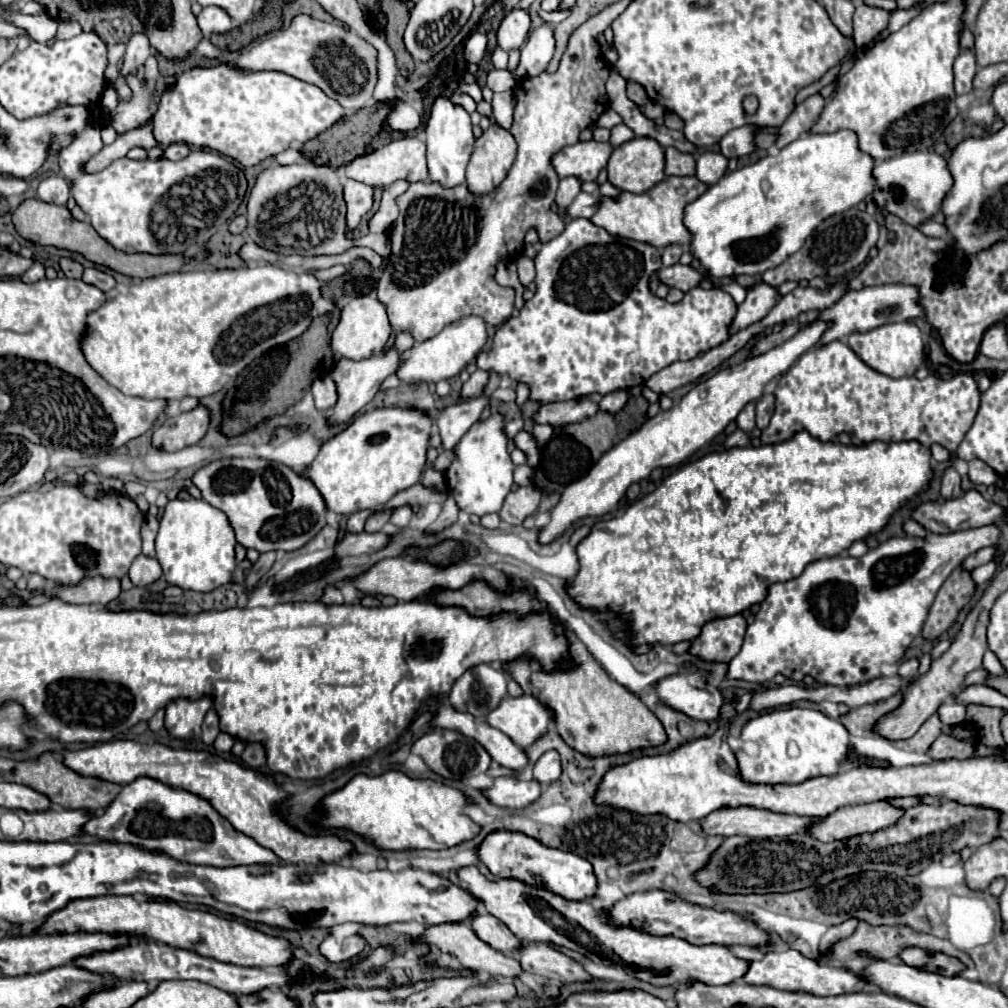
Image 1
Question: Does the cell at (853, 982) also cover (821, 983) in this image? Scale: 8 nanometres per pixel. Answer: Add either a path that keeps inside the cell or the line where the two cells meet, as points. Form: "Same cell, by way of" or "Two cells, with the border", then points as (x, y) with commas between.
Same cell, by way of (837, 979)

